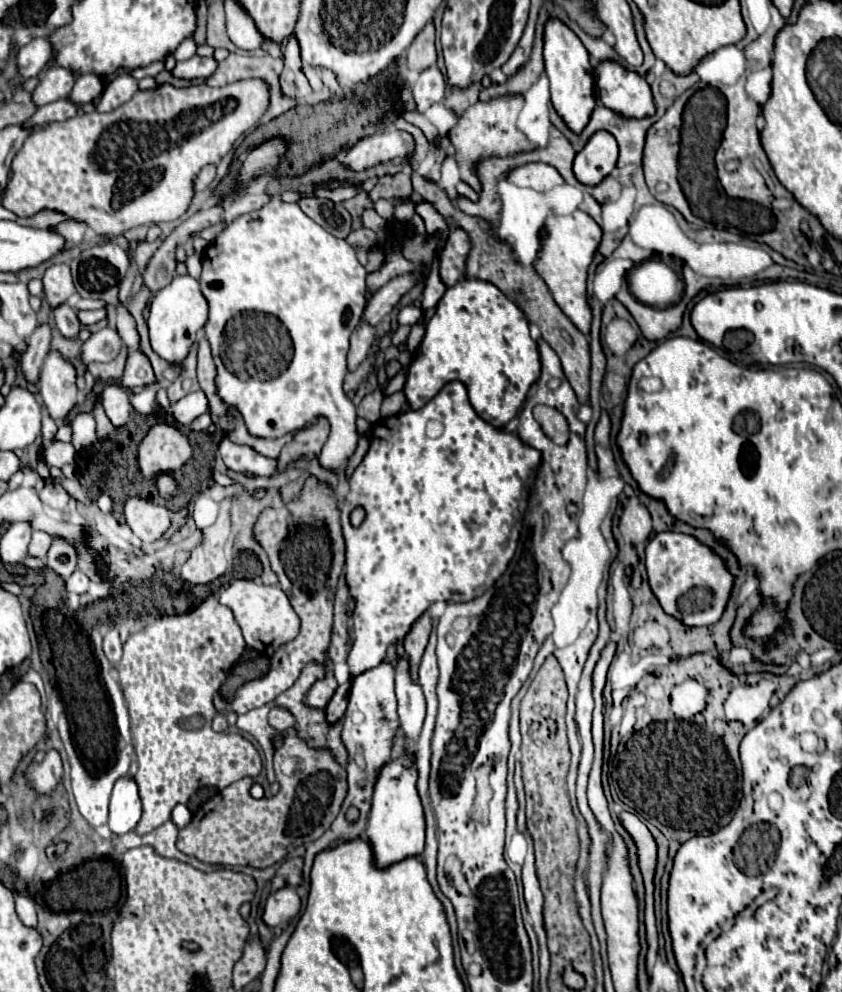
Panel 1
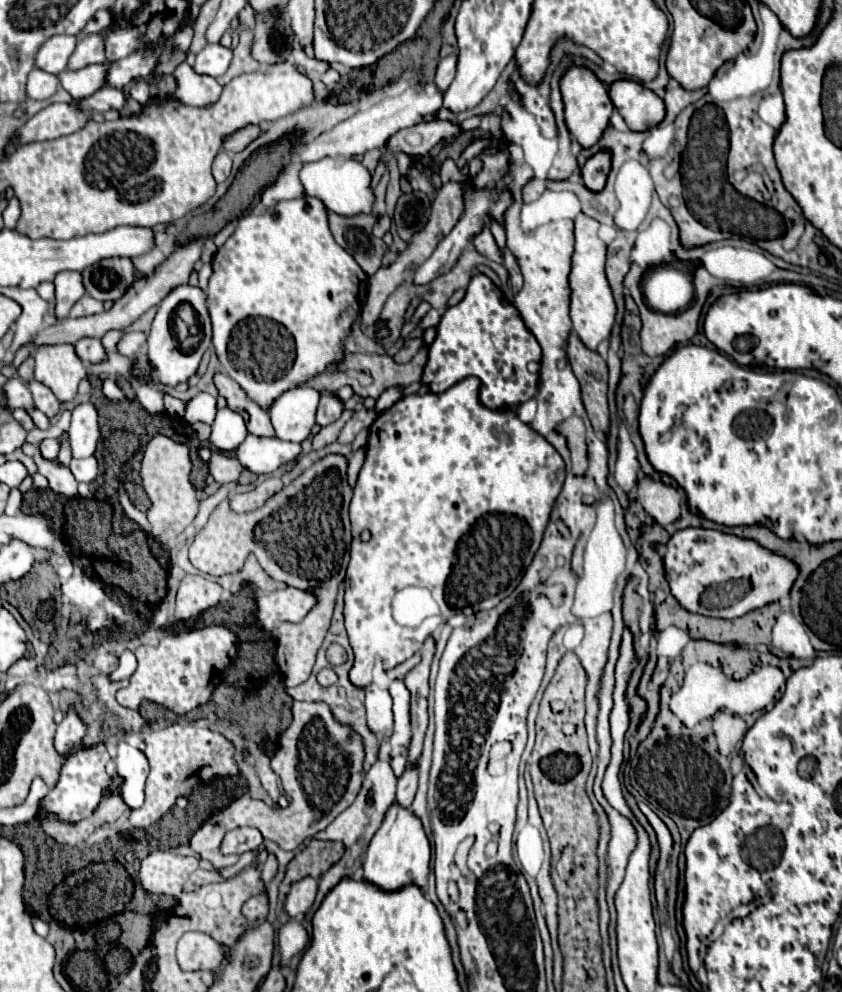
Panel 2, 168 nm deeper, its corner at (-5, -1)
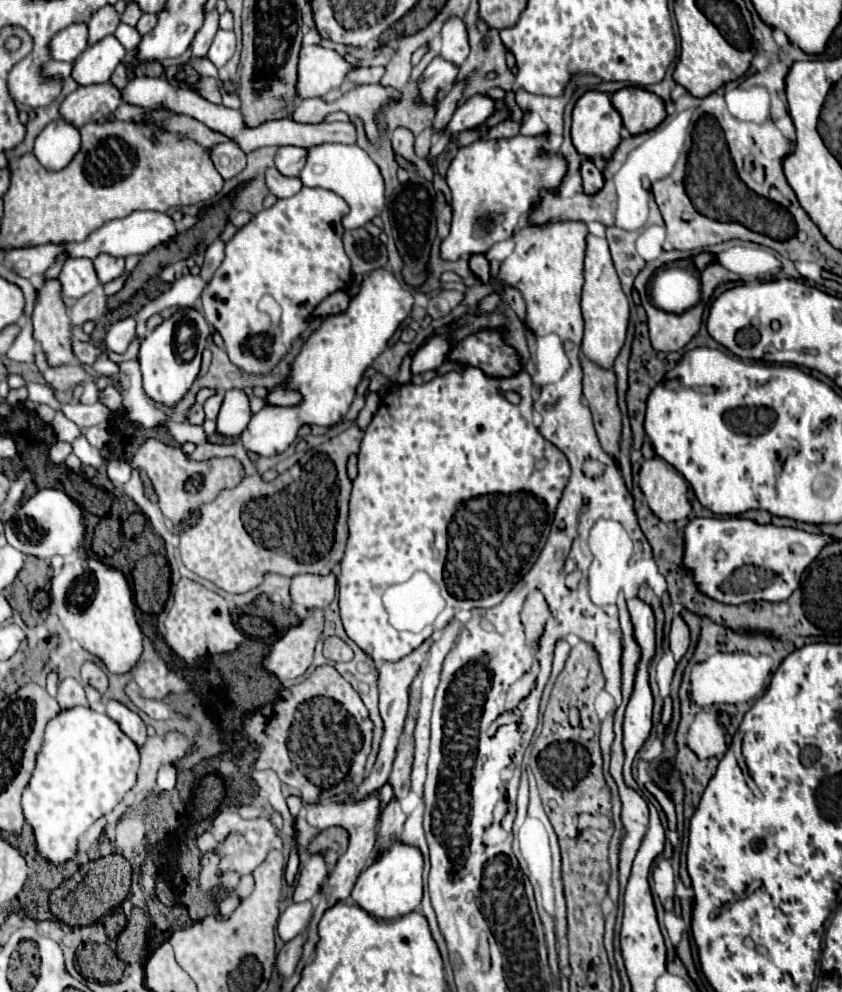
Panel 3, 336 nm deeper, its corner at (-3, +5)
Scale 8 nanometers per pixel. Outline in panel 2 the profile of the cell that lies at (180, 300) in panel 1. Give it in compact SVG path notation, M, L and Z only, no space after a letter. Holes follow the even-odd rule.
M180 285L174 287L158 305L158 313L148 333L148 359L154 365L156 369L154 375L160 383L174 387L176 383L182 383L196 373L198 363L204 351L210 347L210 339L212 339L206 301L208 297L200 287Z

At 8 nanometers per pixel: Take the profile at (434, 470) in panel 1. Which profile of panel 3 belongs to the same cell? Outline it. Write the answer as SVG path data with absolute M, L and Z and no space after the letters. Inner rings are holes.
M466 367L464 371L448 371L444 375L434 377L432 381L424 383L424 385L414 385L414 383L406 383L406 385L392 385L386 395L382 397L380 409L374 415L374 419L370 421L370 425L364 431L362 437L362 445L360 445L360 453L358 453L358 477L352 481L352 495L349 500L348 513L348 530L349 537L346 543L346 553L344 559L340 563L340 579L338 579L338 593L340 593L340 617L344 623L344 629L348 633L348 637L364 651L368 653L374 661L398 661L402 657L406 657L408 653L412 653L412 649L420 647L434 631L436 625L438 629L446 627L448 621L452 619L452 615L456 615L460 609L474 609L474 607L494 607L496 603L500 603L508 591L530 571L530 567L536 563L538 553L542 551L546 537L550 533L550 525L552 525L552 517L556 511L556 505L562 497L562 491L566 487L570 479L570 465L564 457L564 453L560 449L556 449L552 443L548 443L538 429L534 427L532 421L532 379L526 371L520 371L512 377L488 377L484 375L482 369L478 367ZM508 391L514 391L520 395L518 405L510 403L504 395ZM546 459L546 467L544 469L536 469L536 461ZM430 575L432 581L436 581L442 599L446 601L444 609L438 613L436 621L432 621L430 625L424 623L416 623L414 617L406 617L404 619L404 627L398 629L390 623L388 611L396 611L398 607L402 609L406 603L412 601L412 593L422 599L422 591L432 589L430 585L426 585L426 577Z

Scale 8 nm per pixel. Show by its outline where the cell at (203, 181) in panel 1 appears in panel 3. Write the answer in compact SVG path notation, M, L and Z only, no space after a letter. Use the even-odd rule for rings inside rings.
M220 143L212 149L212 163L216 167L216 171L224 177L224 179L232 179L236 177L244 167L246 167L246 153L242 153L242 149L238 149L238 145L230 143Z

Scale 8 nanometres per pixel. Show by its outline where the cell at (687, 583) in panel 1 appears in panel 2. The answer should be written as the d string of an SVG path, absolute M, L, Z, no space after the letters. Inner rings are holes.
M694 527L680 529L670 537L664 571L672 595L686 611L716 619L736 619L770 601L778 601L790 593L798 577L798 567L792 561L770 553L756 541Z

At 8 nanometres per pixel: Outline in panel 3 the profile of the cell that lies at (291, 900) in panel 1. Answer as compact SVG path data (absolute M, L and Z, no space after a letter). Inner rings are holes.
M312 853L308 863L304 865L304 869L300 871L298 877L298 887L294 891L294 901L308 901L316 895L316 891L320 891L320 887L324 885L328 877L328 865L324 861L322 853Z

